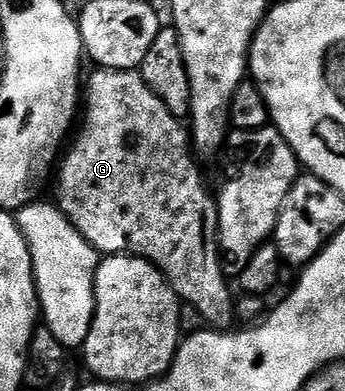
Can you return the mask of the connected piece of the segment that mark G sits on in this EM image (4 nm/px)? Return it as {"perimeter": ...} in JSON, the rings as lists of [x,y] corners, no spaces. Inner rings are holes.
{"perimeter":[[[99,68],[88,80],[86,77],[85,111],[70,144],[57,164],[59,181],[53,200],[71,225],[100,254],[138,256],[155,265],[184,305],[192,304],[211,323],[208,325],[230,329],[231,320],[236,319],[236,301],[233,296],[231,300],[229,277],[219,251],[219,206],[203,181],[188,125],[169,114],[165,102],[149,90],[138,71]]]}

